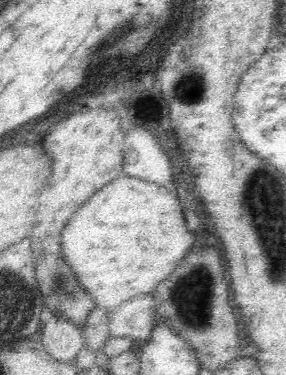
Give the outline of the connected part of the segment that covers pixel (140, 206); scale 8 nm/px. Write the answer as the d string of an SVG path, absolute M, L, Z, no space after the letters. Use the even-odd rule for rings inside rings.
M118 177L118 179L114 179L112 183L108 183L104 189L100 189L98 193L94 193L94 197L90 197L90 201L86 201L86 203L80 207L80 209L70 217L70 221L66 223L66 227L62 229L62 253L64 253L66 263L74 269L74 275L78 277L78 283L94 297L95 305L106 308L110 313L119 305L122 305L124 301L154 291L154 287L156 287L160 281L164 281L164 279L178 267L178 263L182 261L182 257L186 255L186 251L192 247L192 243L196 243L196 241L194 241L194 235L190 235L190 231L182 225L182 217L174 211L174 197L172 197L164 187L158 187L158 185L140 181L140 179L136 179L136 177Z

